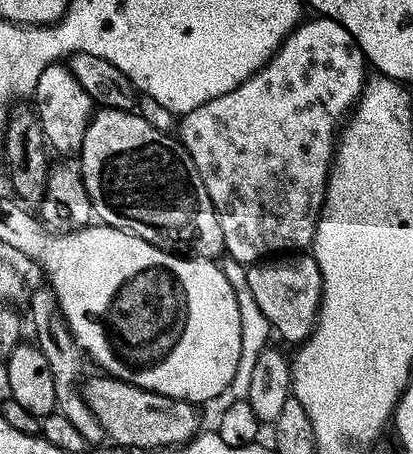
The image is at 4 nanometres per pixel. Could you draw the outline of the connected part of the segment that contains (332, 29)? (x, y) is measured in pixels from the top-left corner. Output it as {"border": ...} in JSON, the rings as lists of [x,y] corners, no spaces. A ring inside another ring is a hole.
{"border":[[[319,16],[314,20],[316,22],[307,20],[296,26],[291,35],[287,37],[286,42],[279,47],[279,51],[271,57],[270,62],[262,70],[258,70],[248,82],[244,82],[233,92],[209,100],[209,104],[182,115],[177,126],[178,141],[186,147],[187,155],[193,160],[201,180],[205,180],[209,200],[213,200],[217,220],[221,220],[221,232],[225,232],[226,253],[229,258],[231,254],[232,260],[240,262],[243,268],[250,268],[255,263],[270,259],[272,256],[287,256],[292,252],[307,252],[314,247],[319,217],[323,215],[323,205],[327,202],[327,182],[331,178],[331,167],[337,153],[337,131],[344,121],[343,114],[348,113],[347,115],[350,115],[358,107],[359,100],[363,96],[363,89],[366,88],[369,81],[369,73],[367,74],[369,63],[354,36],[344,26],[334,22],[332,18]]]}

